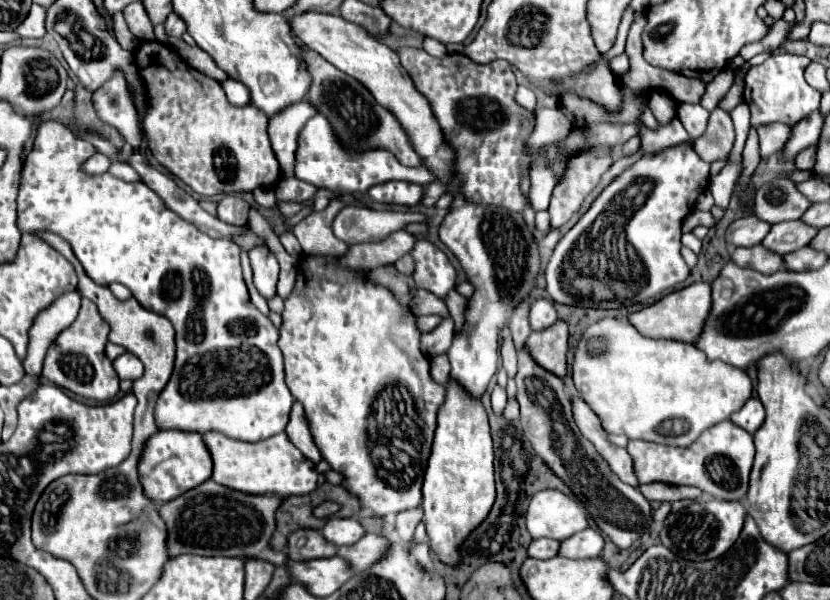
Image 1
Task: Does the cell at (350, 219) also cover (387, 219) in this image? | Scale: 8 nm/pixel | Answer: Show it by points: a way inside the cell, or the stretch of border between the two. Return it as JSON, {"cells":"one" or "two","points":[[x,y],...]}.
{"cells":"one","points":[[368,223]]}

